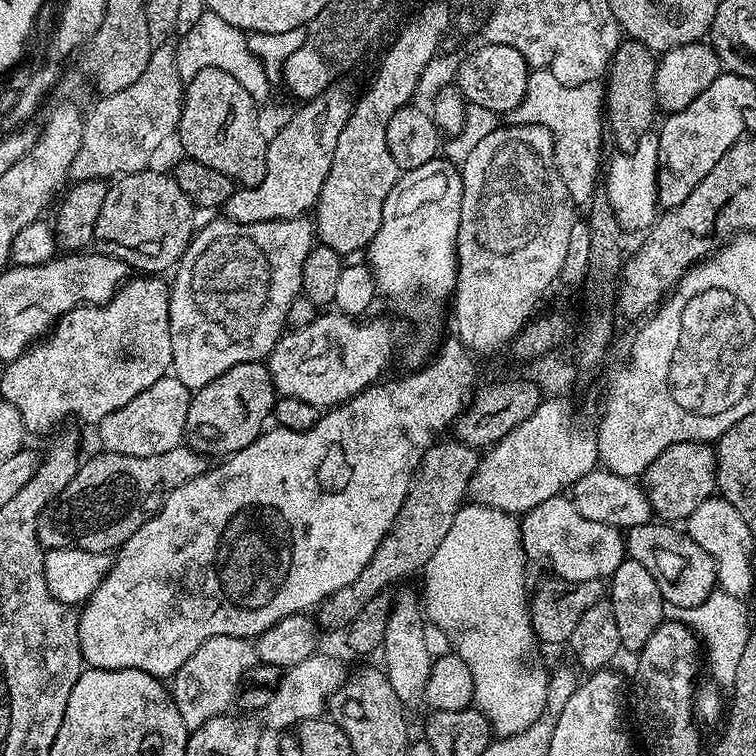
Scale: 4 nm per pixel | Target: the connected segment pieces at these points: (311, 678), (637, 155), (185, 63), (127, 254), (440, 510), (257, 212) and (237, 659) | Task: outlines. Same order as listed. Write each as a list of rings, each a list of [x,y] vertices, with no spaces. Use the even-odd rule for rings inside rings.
[[[314,654],[310,658],[306,658],[306,662],[298,662],[298,666],[287,669],[281,675],[279,684],[275,685],[274,691],[264,700],[269,699],[265,702],[260,716],[264,719],[265,726],[273,728],[276,734],[298,726],[304,720],[323,717],[329,700],[332,699],[337,688],[344,683],[346,671],[344,672],[343,666],[328,656],[320,655]]]
[[[655,131],[642,134],[638,138],[637,145],[628,152],[615,153],[609,166],[606,166],[604,178],[604,191],[610,198],[611,209],[623,231],[641,232],[651,229],[659,215],[660,207],[657,198],[657,182],[659,180],[659,168],[657,166],[658,150],[660,149],[660,137]]]
[[[205,11],[204,16],[194,23],[190,32],[179,37],[180,44],[175,45],[178,74],[186,82],[192,80],[200,70],[217,67],[227,74],[232,74],[250,92],[257,102],[264,102],[268,96],[270,77],[260,59],[252,53],[248,45],[248,36],[239,28],[230,26],[230,22],[222,22],[213,12]]]
[[[149,170],[135,172],[132,176],[119,177],[109,187],[94,226],[94,240],[97,245],[104,244],[100,245],[103,251],[117,256],[129,269],[164,274],[167,268],[175,269],[192,241],[192,212],[192,200],[182,194],[175,175]]]
[[[455,438],[441,439],[430,445],[424,452],[416,476],[412,479],[410,490],[406,494],[406,502],[402,502],[402,510],[398,510],[398,518],[390,526],[388,533],[382,538],[378,550],[374,550],[374,558],[362,570],[362,574],[350,586],[342,586],[342,590],[326,597],[319,605],[319,623],[328,628],[347,629],[354,618],[358,618],[362,606],[370,602],[370,598],[381,595],[395,580],[403,576],[423,573],[424,567],[434,558],[434,550],[438,550],[442,538],[446,538],[446,530],[450,530],[450,522],[454,522],[456,512],[465,503],[468,496],[468,484],[476,472],[478,463],[477,449],[462,444]]]
[[[341,86],[327,88],[312,100],[303,101],[300,109],[281,126],[276,137],[267,141],[265,177],[253,188],[237,187],[232,197],[224,203],[222,212],[225,217],[239,224],[250,222],[270,222],[271,220],[289,220],[295,216],[311,213],[322,194],[322,182],[326,182],[326,174],[330,174],[330,162],[334,162],[334,150],[338,146],[338,138],[342,135],[342,126],[352,113],[354,96]]]
[[[219,636],[202,642],[202,646],[198,646],[198,650],[194,650],[194,654],[186,658],[186,662],[182,662],[182,666],[170,680],[172,701],[178,706],[178,714],[182,714],[182,722],[186,722],[189,730],[202,726],[210,718],[225,715],[233,707],[236,693],[240,691],[249,670],[256,663],[255,647],[248,640]]]

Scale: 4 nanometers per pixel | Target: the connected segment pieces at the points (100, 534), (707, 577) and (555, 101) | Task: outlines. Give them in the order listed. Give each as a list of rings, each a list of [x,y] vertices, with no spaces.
[[[187,446],[174,450],[166,450],[166,454],[150,454],[150,458],[134,458],[113,452],[97,451],[97,456],[85,459],[76,469],[74,478],[70,478],[70,486],[66,486],[46,505],[36,519],[36,538],[40,547],[77,548],[91,552],[111,553],[125,544],[154,513],[164,507],[164,500],[188,480],[198,478],[208,471],[210,464],[205,457]]]
[[[649,522],[642,526],[627,529],[624,537],[624,550],[627,559],[639,562],[645,570],[654,574],[654,582],[658,582],[658,590],[662,594],[665,605],[673,609],[693,608],[702,602],[710,593],[717,591],[716,567],[710,554],[698,546],[698,542],[690,539],[687,531],[678,529],[668,522]]]
[[[544,68],[528,73],[526,94],[510,113],[511,123],[537,124],[550,130],[554,142],[556,169],[566,182],[573,205],[587,206],[598,191],[596,179],[602,176],[600,151],[606,144],[606,117],[604,114],[604,84],[600,80],[578,86],[566,86]]]

